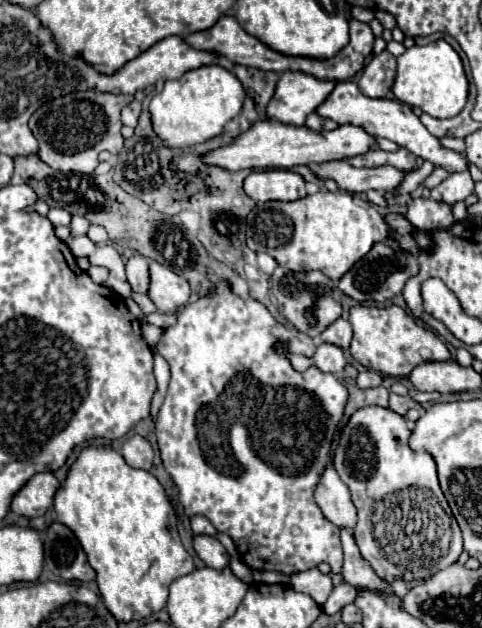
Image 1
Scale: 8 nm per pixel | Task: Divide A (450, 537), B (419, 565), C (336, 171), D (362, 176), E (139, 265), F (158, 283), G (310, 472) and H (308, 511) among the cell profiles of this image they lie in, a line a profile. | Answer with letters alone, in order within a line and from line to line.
A B
C D
E
F
G H

